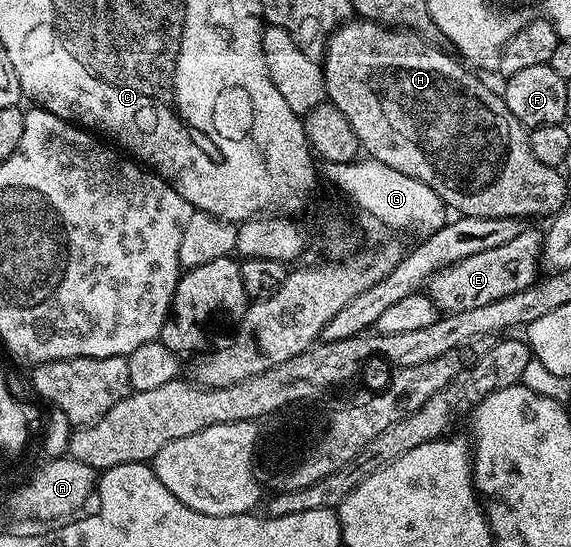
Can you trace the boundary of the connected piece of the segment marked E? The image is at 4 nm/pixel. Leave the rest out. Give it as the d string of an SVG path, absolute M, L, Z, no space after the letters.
M524 228L513 240L506 241L497 248L477 252L477 256L468 256L434 274L429 283L429 295L438 309L448 314L465 312L469 308L482 308L484 304L493 304L493 300L513 296L513 292L521 292L535 285L540 277L542 257L543 234Z

